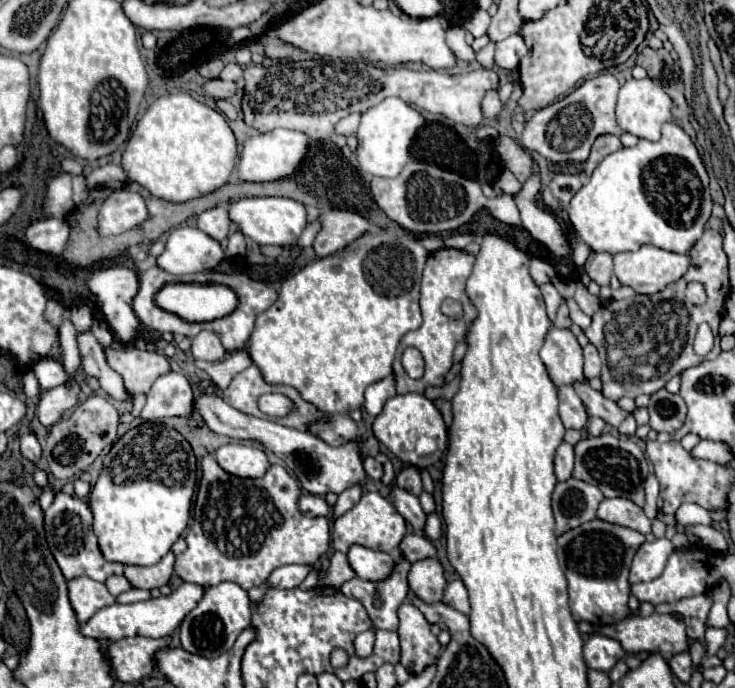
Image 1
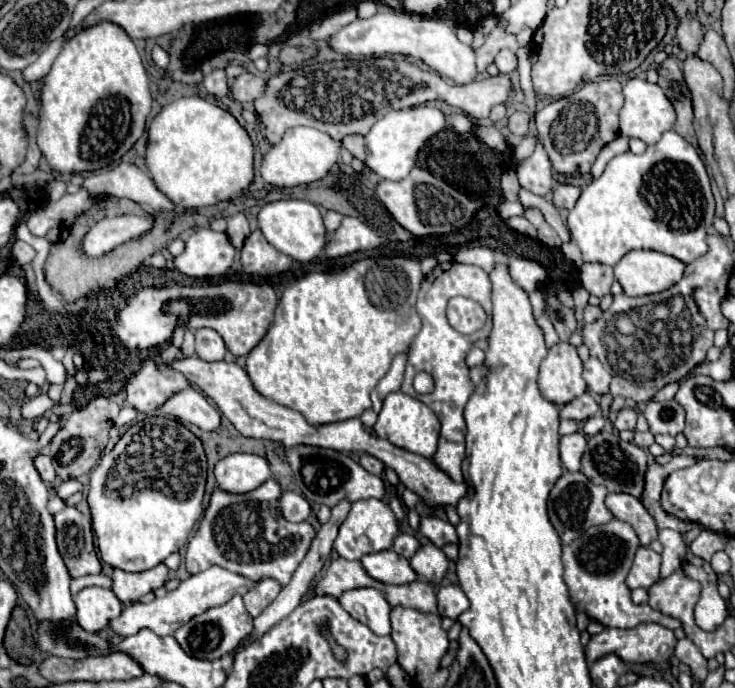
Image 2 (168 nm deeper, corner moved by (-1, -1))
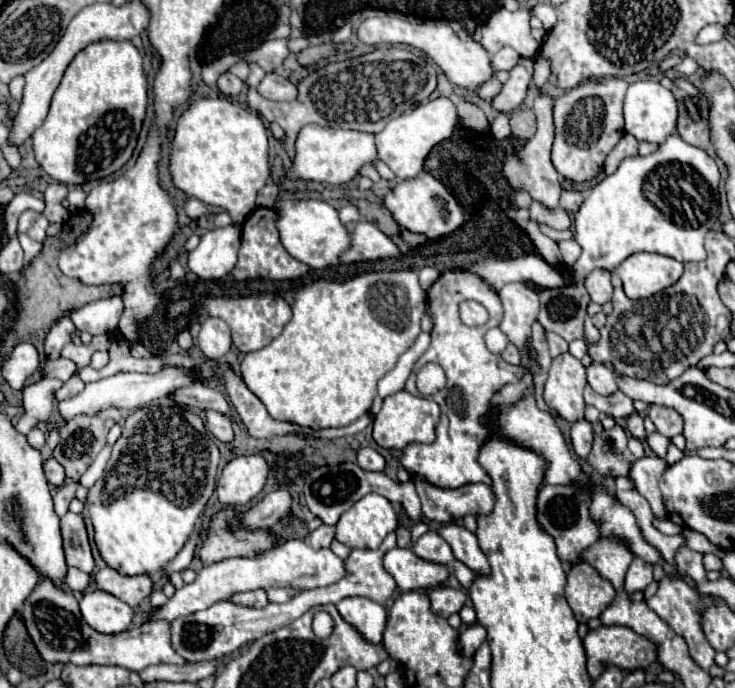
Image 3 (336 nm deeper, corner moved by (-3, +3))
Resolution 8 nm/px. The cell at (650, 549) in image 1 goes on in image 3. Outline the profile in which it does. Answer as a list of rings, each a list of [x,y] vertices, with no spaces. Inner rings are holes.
[[[634,557],[632,565],[628,567],[628,573],[626,573],[626,583],[624,583],[626,591],[628,591],[628,593],[642,591],[642,589],[646,589],[652,581],[654,581],[654,577],[652,577],[652,565],[646,563],[646,561],[640,559],[640,557]]]

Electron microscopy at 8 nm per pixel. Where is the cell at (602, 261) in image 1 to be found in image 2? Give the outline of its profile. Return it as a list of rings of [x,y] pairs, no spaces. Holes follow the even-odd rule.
[[[584,263],[580,267],[580,281],[582,287],[596,297],[604,297],[610,293],[610,287],[614,283],[614,271],[608,265],[600,265],[600,263]]]

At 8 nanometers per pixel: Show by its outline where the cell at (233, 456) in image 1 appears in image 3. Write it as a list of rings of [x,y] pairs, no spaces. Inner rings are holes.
[[[242,455],[232,459],[220,473],[218,499],[230,507],[244,507],[254,501],[266,483],[268,467],[262,455]]]

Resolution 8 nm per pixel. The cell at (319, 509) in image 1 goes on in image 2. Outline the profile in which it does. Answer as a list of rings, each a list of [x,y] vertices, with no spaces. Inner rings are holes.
[[[282,495],[278,511],[288,521],[304,521],[310,515],[310,503],[302,495]]]

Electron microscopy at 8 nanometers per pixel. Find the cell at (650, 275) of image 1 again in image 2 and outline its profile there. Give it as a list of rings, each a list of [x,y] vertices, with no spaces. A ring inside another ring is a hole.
[[[630,251],[614,265],[614,275],[628,297],[666,291],[682,279],[682,273],[682,261],[658,251]]]

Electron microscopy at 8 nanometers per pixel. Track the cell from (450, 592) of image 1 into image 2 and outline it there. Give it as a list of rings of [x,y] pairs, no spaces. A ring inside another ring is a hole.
[[[458,585],[440,587],[436,593],[436,601],[438,601],[438,615],[450,619],[456,619],[460,613],[464,613],[470,607],[468,597]]]

